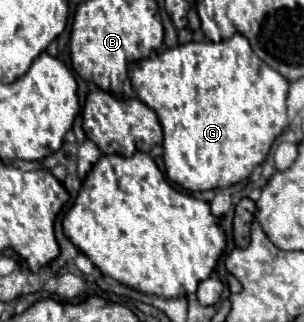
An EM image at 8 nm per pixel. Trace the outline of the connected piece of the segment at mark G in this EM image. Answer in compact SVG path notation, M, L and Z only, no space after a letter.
M242 34L224 42L188 42L168 48L156 58L146 58L129 66L128 76L138 98L158 114L164 130L164 166L166 176L186 190L202 192L212 188L230 188L246 180L262 164L276 136L288 124L286 99L288 80L262 62Z

